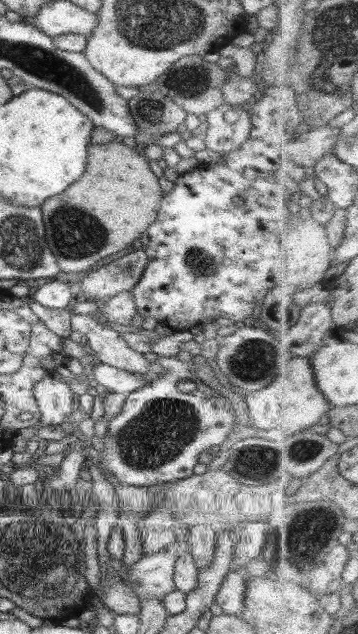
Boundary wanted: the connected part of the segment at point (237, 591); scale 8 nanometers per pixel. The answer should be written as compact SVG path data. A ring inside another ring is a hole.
M230 570L222 579L215 596L215 602L224 614L236 617L242 610L246 577L236 570Z

